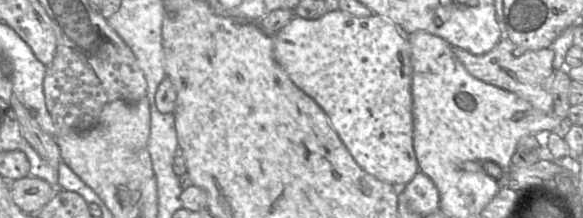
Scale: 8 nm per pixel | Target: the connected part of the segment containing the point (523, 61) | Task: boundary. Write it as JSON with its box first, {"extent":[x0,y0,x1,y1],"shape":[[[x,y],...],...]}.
{"extent":[454,37,554,113],"shape":[[[504,37],[494,49],[484,55],[474,55],[462,48],[454,48],[454,51],[467,72],[473,77],[520,96],[528,101],[535,110],[553,113],[552,95],[547,91],[545,83],[554,72],[554,51],[545,48],[526,51],[521,56],[515,56],[515,48],[516,45],[508,37]]]}

